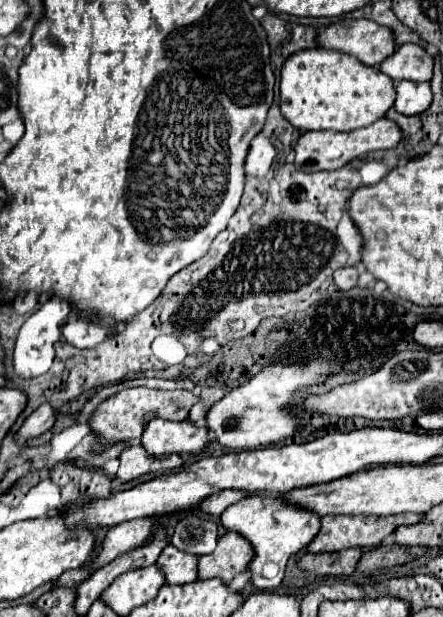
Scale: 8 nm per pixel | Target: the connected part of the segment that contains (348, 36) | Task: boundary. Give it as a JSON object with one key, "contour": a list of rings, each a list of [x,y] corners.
{"contour":[[[349,19],[345,25],[329,25],[317,35],[317,45],[353,55],[365,65],[379,65],[395,51],[391,29],[369,19]]]}

